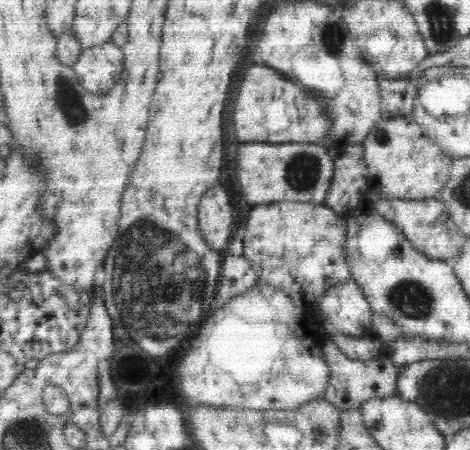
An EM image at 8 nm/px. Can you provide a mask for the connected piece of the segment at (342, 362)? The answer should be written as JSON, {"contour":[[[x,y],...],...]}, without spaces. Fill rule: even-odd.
{"contour":[[[327,340],[322,346],[322,356],[329,367],[330,378],[328,378],[328,386],[324,388],[324,393],[320,398],[334,405],[340,412],[358,409],[367,400],[390,396],[396,390],[396,378],[398,378],[400,367],[392,363],[384,353],[381,353],[378,359],[370,360],[370,362],[351,360],[340,352],[332,341]]]}

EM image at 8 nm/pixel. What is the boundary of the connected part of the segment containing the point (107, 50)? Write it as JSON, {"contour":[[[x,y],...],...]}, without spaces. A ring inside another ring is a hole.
{"contour":[[[110,40],[84,49],[72,67],[76,79],[89,93],[105,94],[120,80],[123,66],[123,47]]]}

